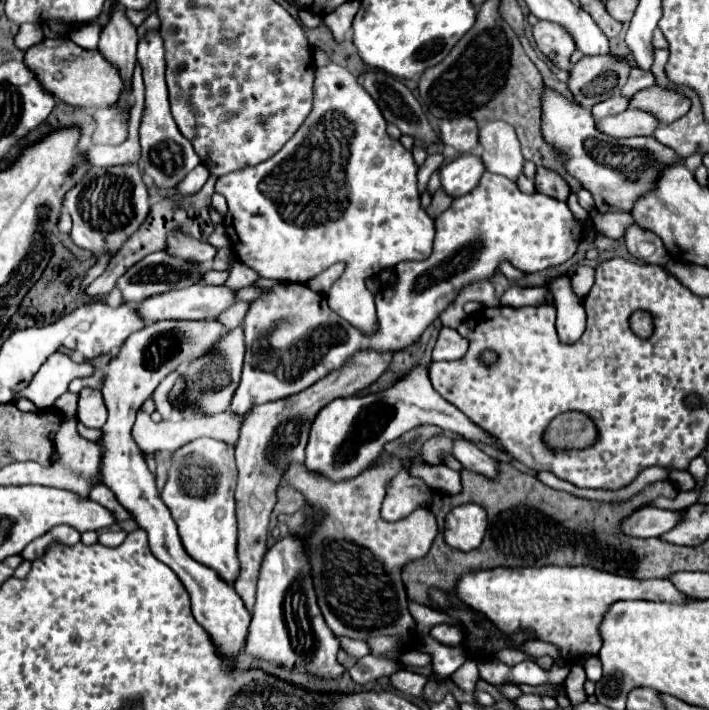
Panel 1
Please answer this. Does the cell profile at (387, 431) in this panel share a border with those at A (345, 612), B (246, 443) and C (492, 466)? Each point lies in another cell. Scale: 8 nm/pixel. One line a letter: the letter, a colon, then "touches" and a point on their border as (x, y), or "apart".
A: touches (338, 481)
B: touches (318, 414)
C: touches (466, 439)

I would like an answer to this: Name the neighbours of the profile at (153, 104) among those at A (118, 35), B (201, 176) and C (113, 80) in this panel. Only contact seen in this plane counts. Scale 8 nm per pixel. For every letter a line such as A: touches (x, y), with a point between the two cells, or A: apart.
A: touches (135, 50)
B: touches (185, 175)
C: apart

